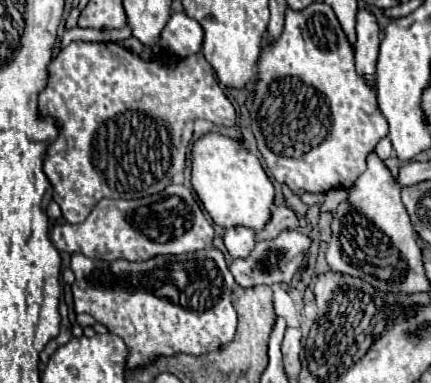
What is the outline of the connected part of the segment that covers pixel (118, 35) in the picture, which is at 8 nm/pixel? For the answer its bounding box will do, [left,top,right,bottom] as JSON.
[61,25,131,47]

